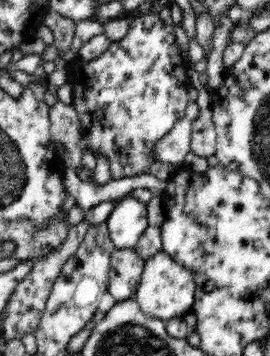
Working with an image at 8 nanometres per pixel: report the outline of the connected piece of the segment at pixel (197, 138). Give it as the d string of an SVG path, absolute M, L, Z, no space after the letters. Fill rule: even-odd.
M191 66L188 73L192 79L192 86L200 90L197 104L201 109L199 117L192 124L190 149L194 155L207 158L215 154L216 148L217 135L210 109L214 96L210 95L206 88L201 88L198 71Z

